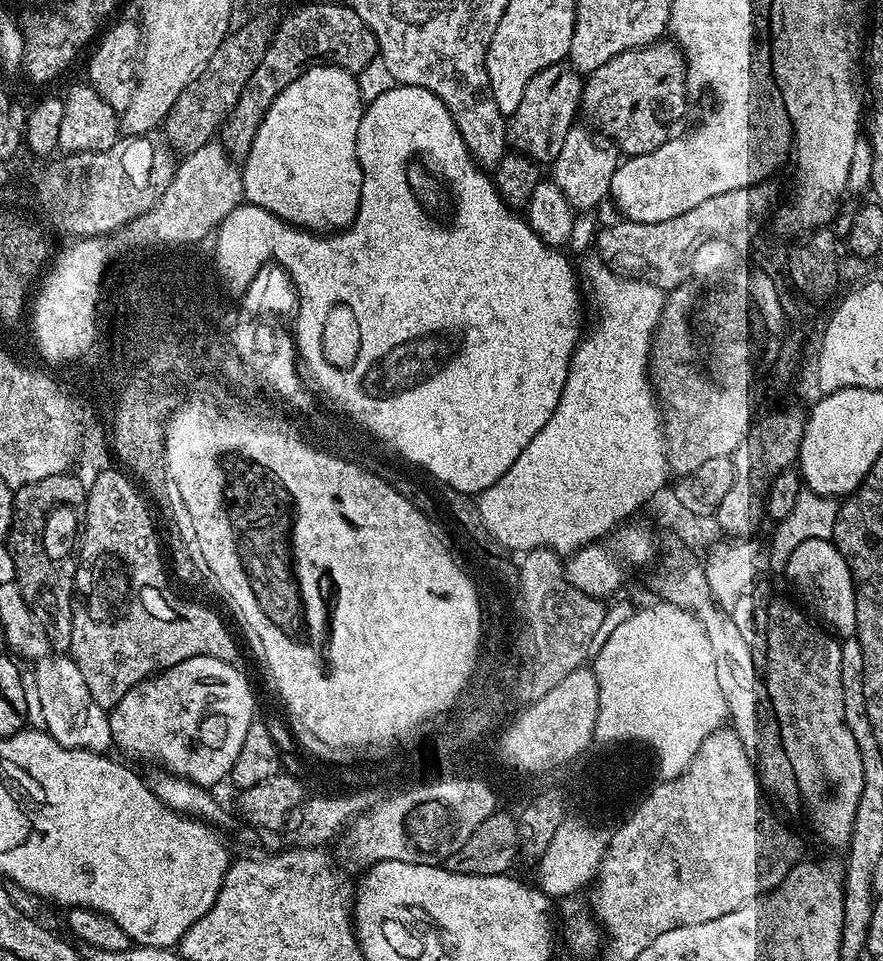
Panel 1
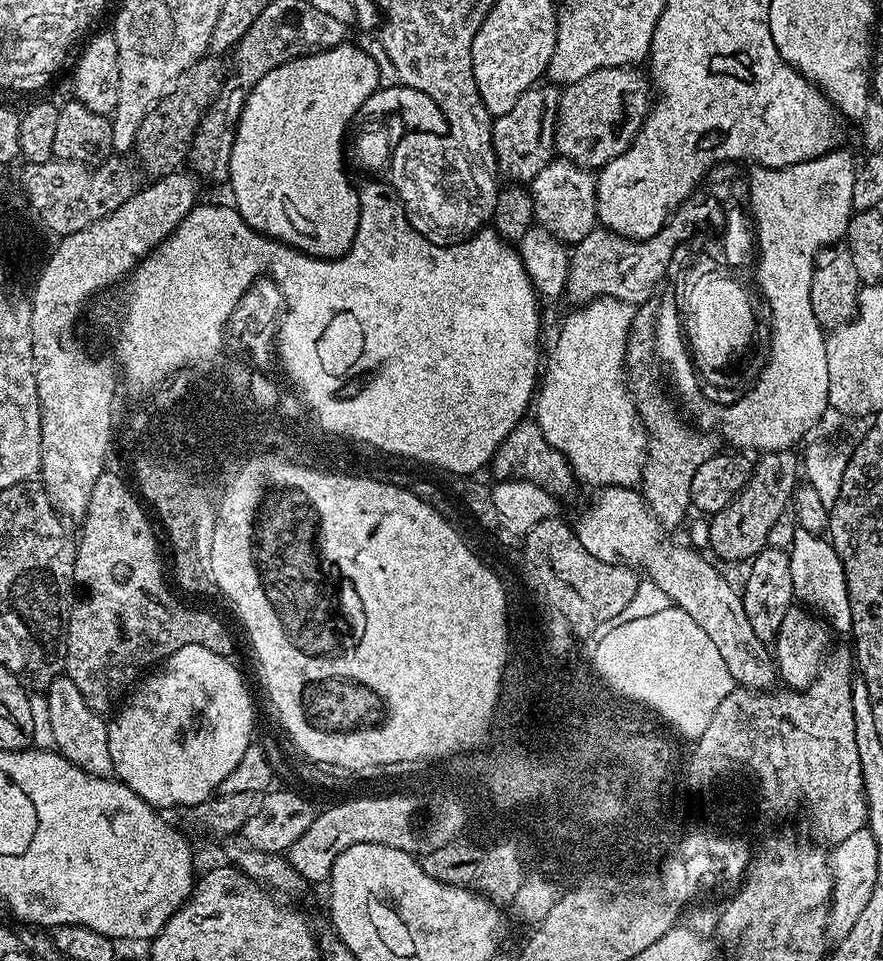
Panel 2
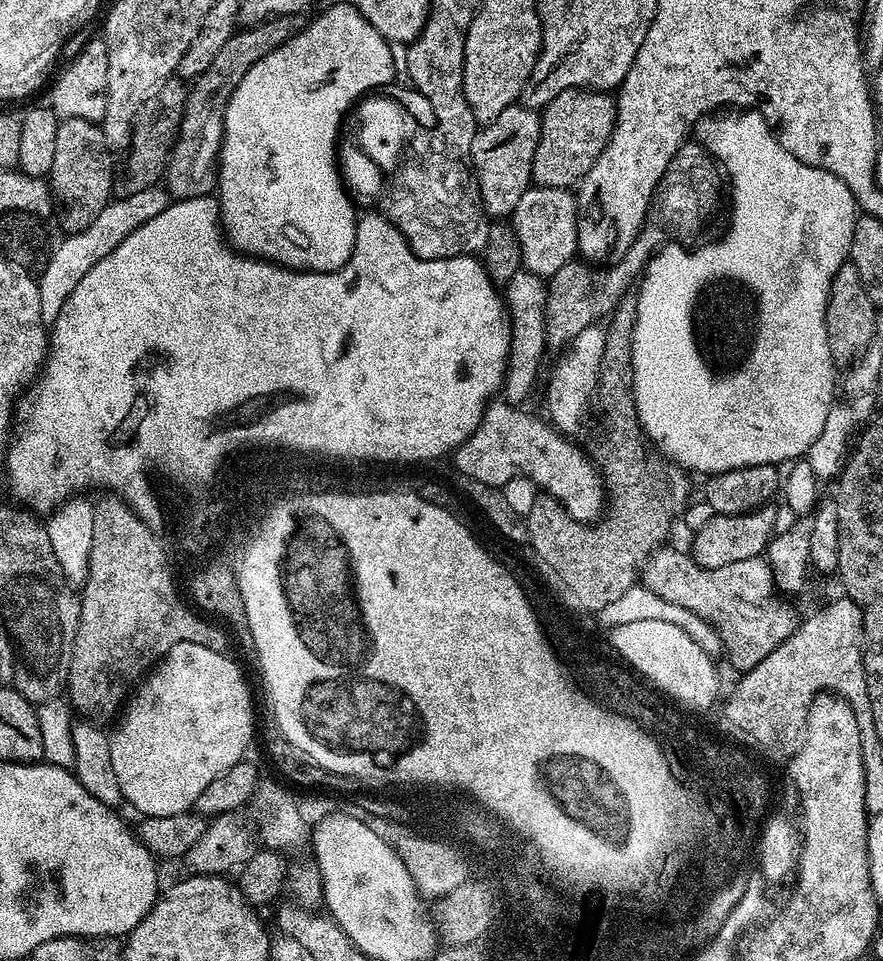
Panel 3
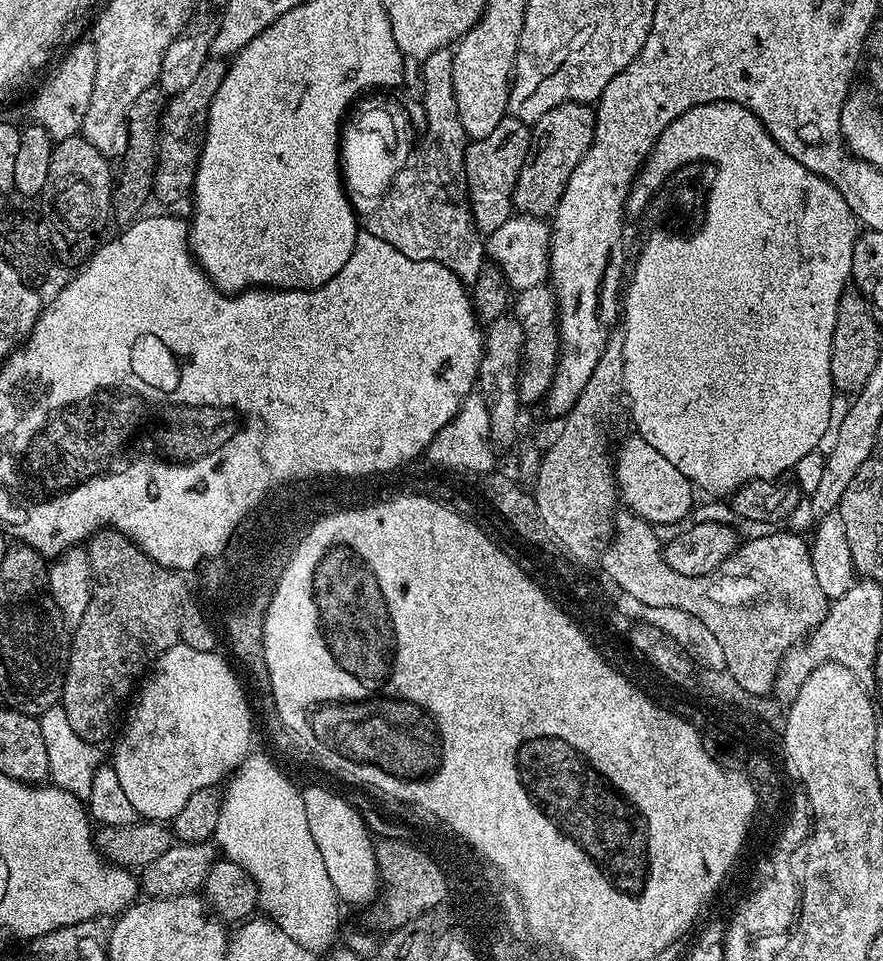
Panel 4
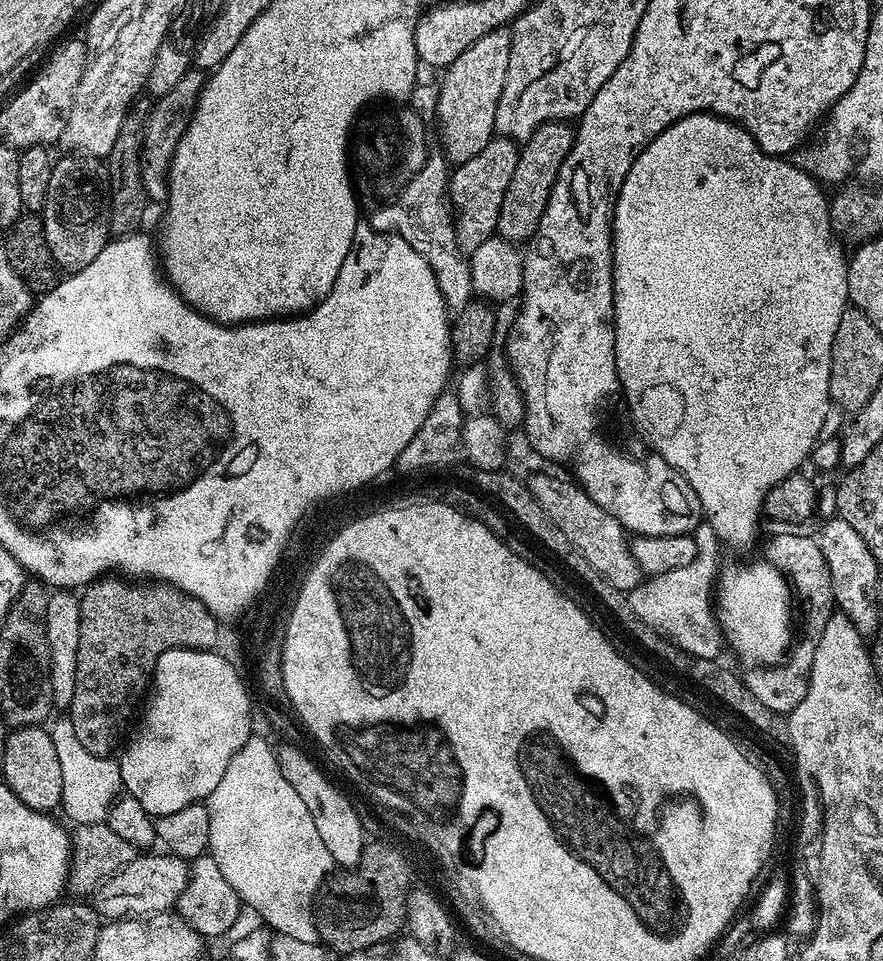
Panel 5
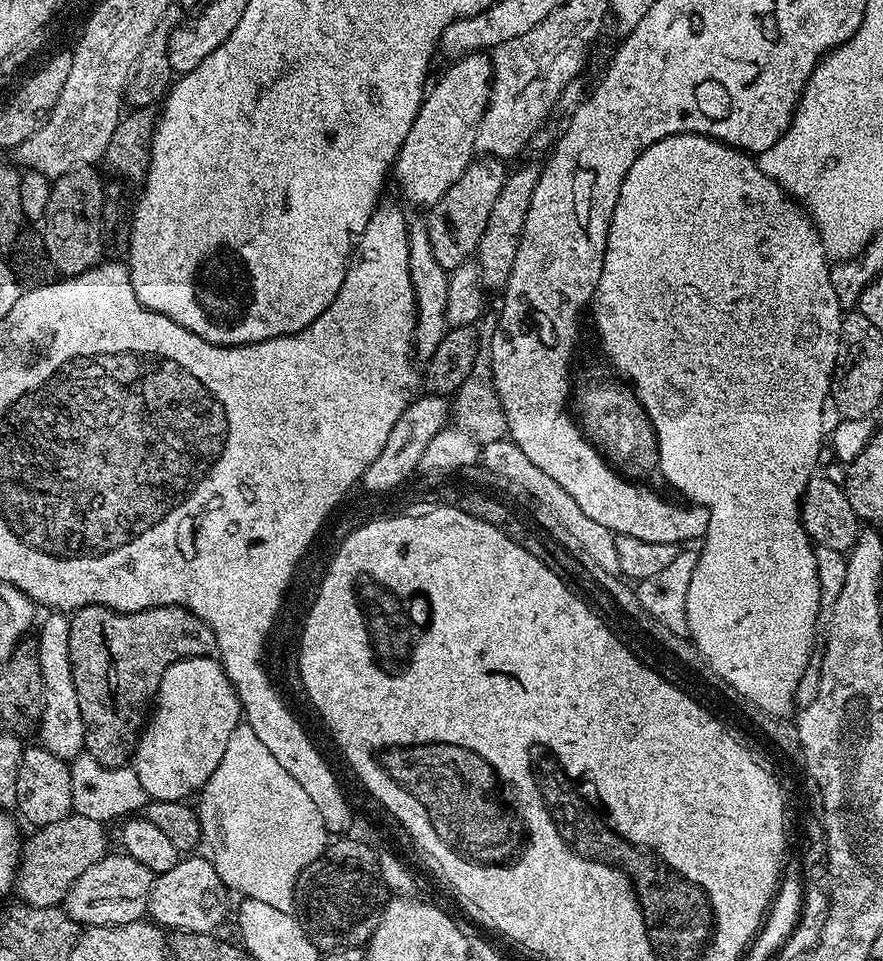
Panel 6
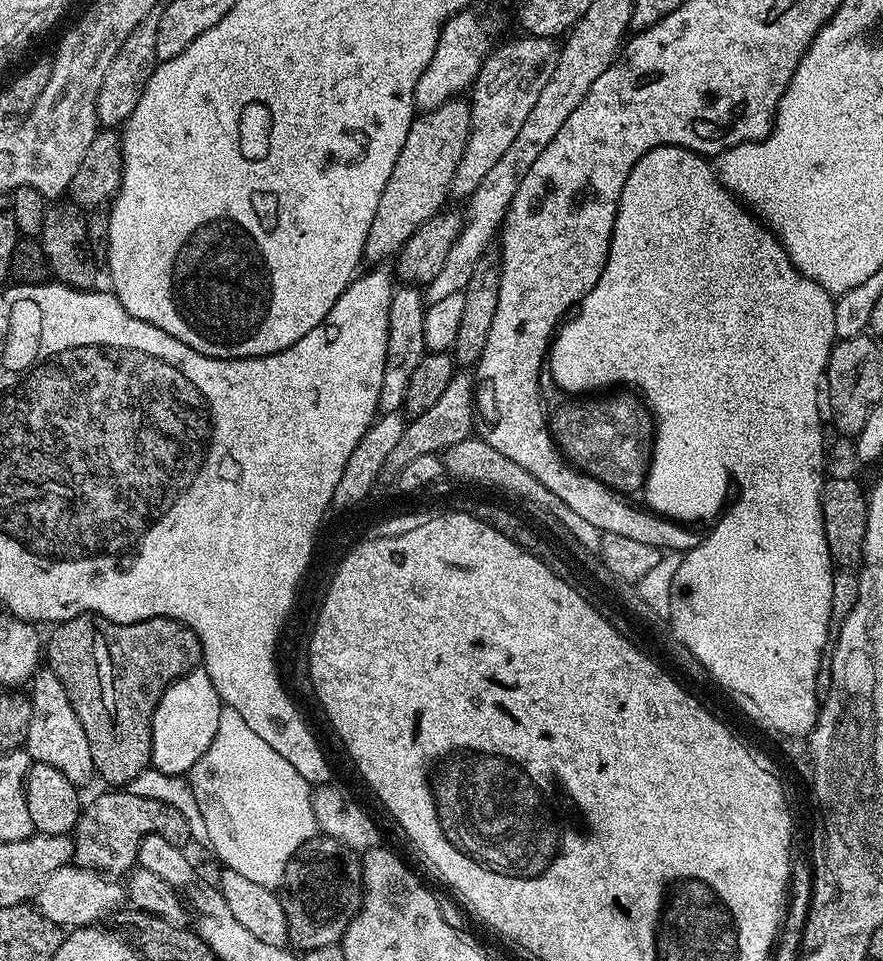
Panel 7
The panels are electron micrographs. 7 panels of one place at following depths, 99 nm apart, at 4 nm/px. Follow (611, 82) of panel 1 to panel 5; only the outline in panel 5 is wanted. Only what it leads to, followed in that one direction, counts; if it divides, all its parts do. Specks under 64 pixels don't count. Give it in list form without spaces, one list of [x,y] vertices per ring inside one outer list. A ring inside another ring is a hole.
[[[551,120],[528,140],[523,141],[520,148],[518,166],[514,166],[514,174],[510,178],[510,186],[506,186],[506,194],[502,194],[502,210],[498,210],[496,230],[499,239],[509,240],[511,244],[520,246],[532,239],[536,227],[550,198],[550,190],[554,190],[554,182],[558,178],[558,170],[572,149],[574,128],[571,123],[563,120]]]

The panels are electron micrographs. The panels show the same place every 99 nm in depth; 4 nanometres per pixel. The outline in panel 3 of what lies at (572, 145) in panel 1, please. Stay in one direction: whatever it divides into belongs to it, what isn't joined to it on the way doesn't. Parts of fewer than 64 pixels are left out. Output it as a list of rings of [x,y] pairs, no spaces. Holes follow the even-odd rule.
[[[528,188],[512,211],[510,223],[518,238],[521,265],[527,271],[547,278],[562,270],[562,266],[573,263],[578,252],[576,198],[569,189]]]

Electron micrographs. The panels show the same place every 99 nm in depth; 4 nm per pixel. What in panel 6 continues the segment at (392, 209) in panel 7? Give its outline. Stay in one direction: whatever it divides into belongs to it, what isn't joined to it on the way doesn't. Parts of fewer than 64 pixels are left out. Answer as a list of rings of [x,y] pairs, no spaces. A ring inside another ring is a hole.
[[[469,52],[451,61],[452,64],[436,80],[436,85],[427,89],[424,101],[420,104],[418,114],[414,118],[414,126],[410,126],[410,134],[406,134],[406,142],[402,142],[400,153],[396,156],[394,178],[408,204],[417,204],[421,210],[427,210],[464,176],[464,172],[477,155],[476,135],[478,122],[482,122],[482,114],[488,105],[492,89],[492,57],[484,52]]]

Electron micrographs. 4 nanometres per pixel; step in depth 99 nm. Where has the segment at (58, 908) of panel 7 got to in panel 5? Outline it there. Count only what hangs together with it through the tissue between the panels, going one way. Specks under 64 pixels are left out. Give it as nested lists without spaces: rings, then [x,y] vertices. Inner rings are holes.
[[[152,854],[137,855],[136,860],[130,862],[130,866],[118,870],[118,874],[114,874],[95,889],[94,907],[105,921],[143,918],[153,916],[155,912],[169,911],[182,894],[182,890],[186,890],[189,861],[171,854],[148,855]]]

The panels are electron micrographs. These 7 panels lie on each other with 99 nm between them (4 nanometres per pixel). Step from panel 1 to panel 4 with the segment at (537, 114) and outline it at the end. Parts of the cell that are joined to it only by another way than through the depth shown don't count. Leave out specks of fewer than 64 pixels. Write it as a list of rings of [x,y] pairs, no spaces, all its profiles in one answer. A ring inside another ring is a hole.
[[[505,116],[498,126],[494,126],[486,138],[473,140],[464,152],[464,169],[468,179],[468,201],[472,207],[472,217],[476,229],[482,234],[498,230],[502,222],[506,222],[514,214],[512,195],[518,182],[518,170],[522,170],[522,162],[530,150],[532,129],[518,118]]]

